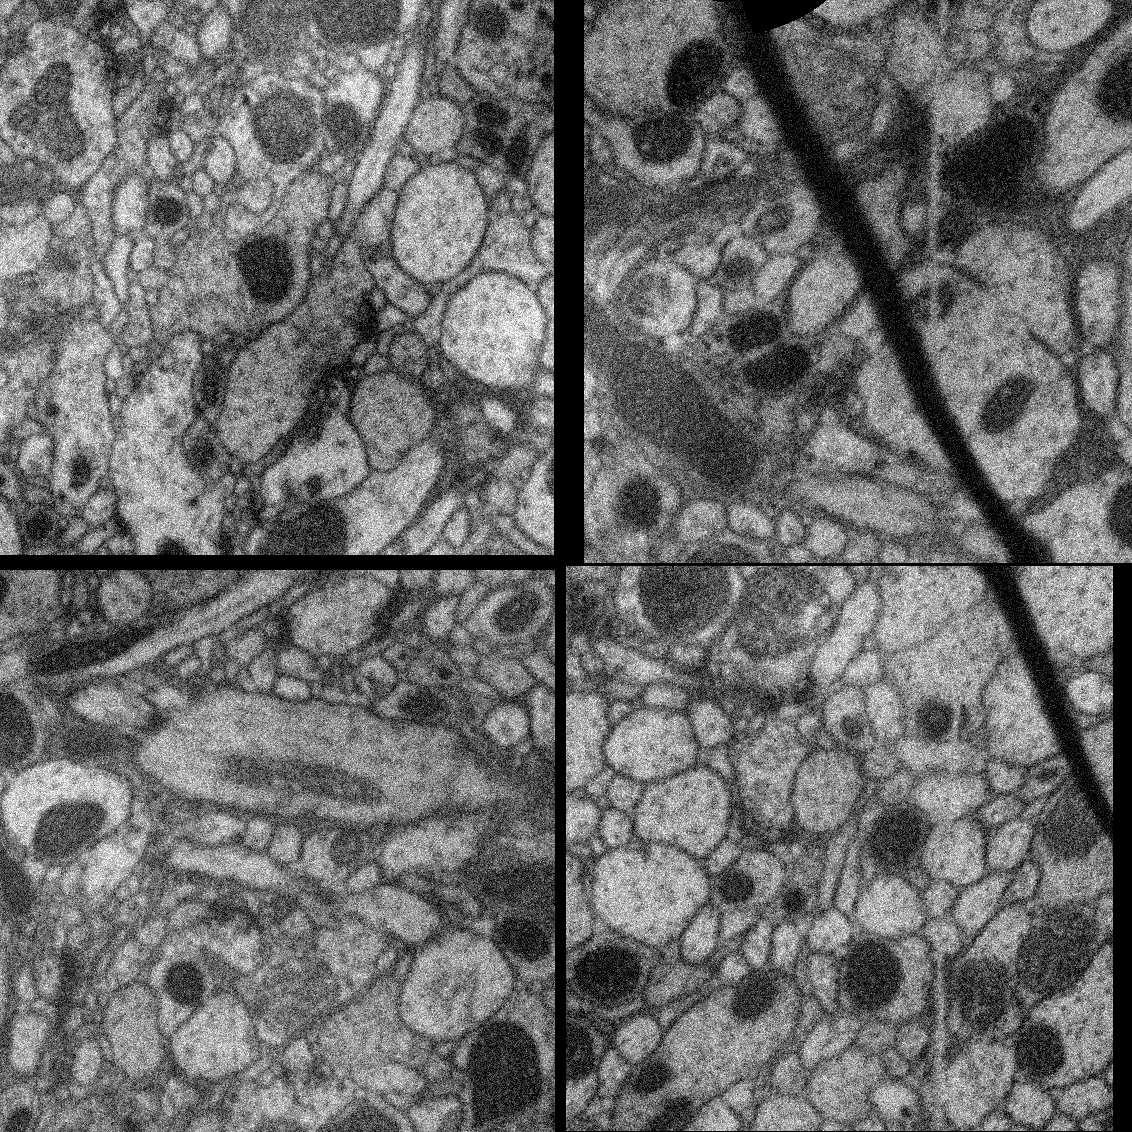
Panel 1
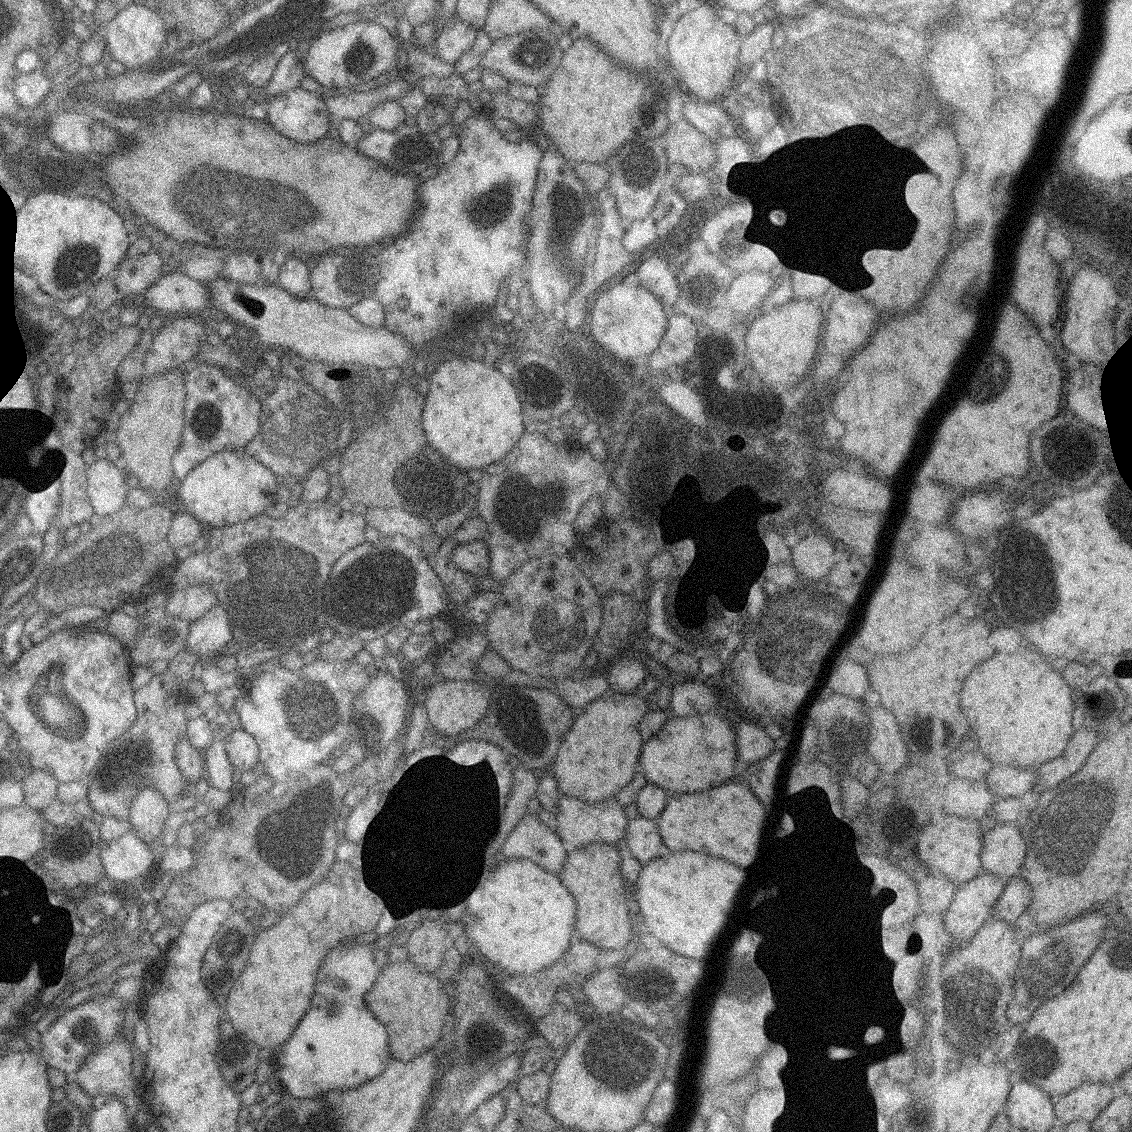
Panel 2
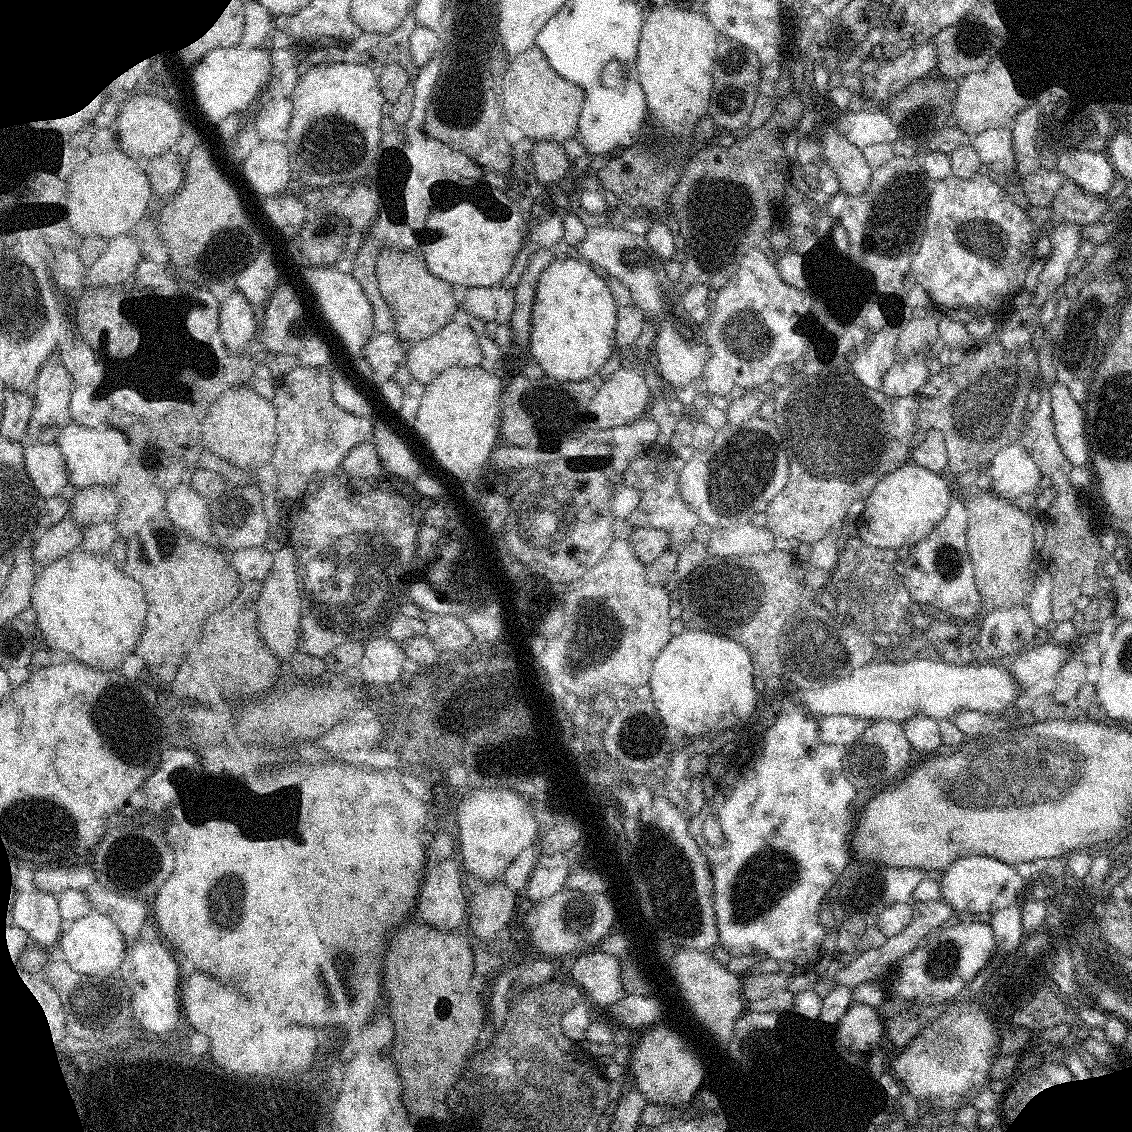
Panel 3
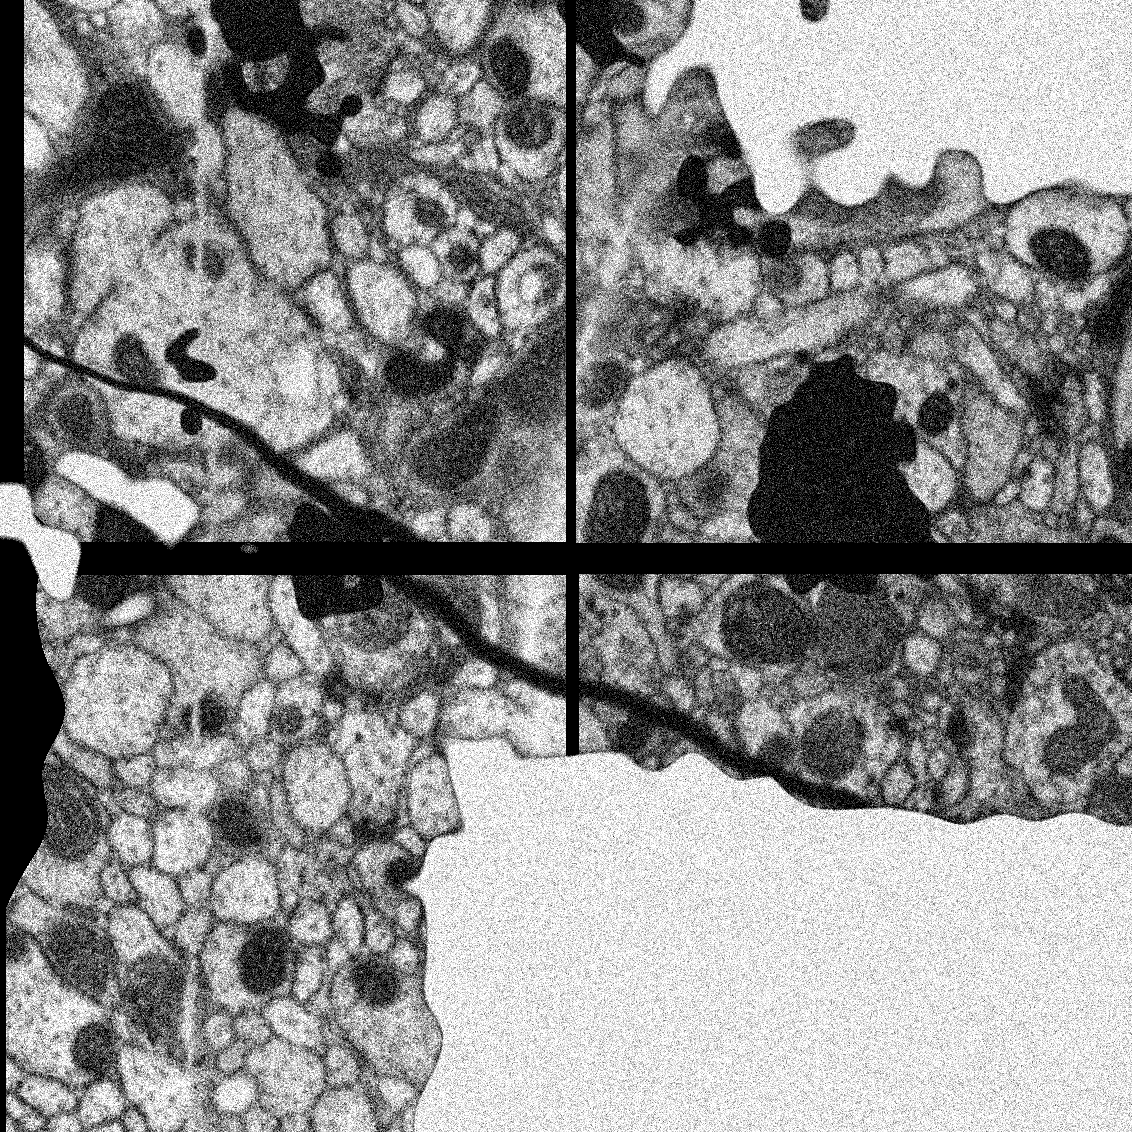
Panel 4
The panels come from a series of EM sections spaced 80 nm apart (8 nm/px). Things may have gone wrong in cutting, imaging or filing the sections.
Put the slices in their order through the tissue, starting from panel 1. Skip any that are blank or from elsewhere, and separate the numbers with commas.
1, 4, 2, 3

